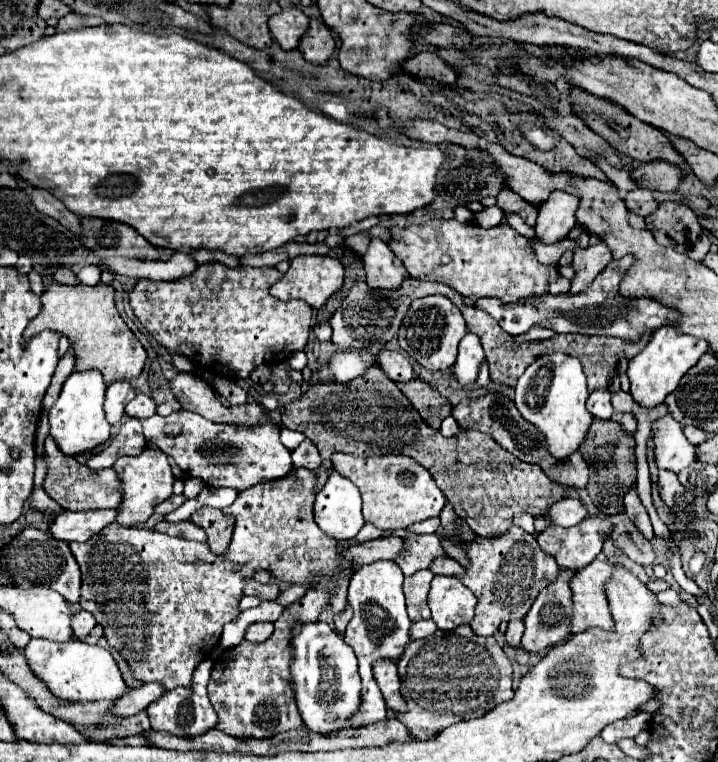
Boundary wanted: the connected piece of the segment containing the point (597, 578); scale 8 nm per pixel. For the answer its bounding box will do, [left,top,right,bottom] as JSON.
[570,557,612,633]

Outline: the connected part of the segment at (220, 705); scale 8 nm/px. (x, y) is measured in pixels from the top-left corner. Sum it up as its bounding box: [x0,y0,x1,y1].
[208,581,332,739]

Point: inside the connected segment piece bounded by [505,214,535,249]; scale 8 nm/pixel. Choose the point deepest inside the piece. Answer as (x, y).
(515, 221)

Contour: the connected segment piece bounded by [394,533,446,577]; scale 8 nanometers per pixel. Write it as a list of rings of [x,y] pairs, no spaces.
[[[408,535],[404,537],[408,541],[408,553],[400,553],[400,557],[394,557],[394,561],[400,565],[402,573],[406,577],[414,575],[420,569],[428,569],[428,565],[436,557],[446,556],[438,535]]]

